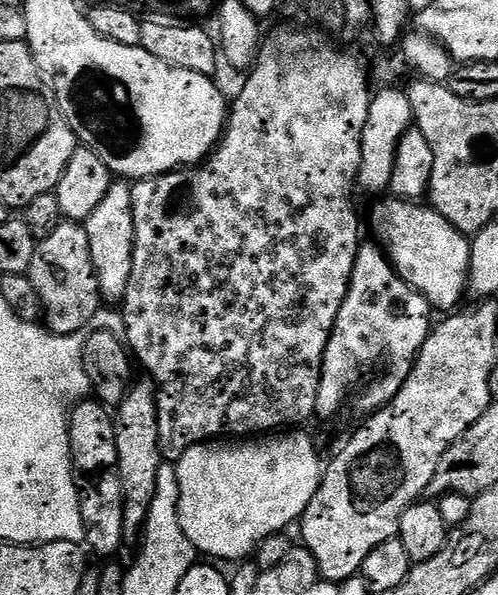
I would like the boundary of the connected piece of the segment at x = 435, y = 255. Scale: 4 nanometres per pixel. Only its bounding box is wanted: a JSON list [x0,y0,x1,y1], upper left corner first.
[371,197,471,312]

